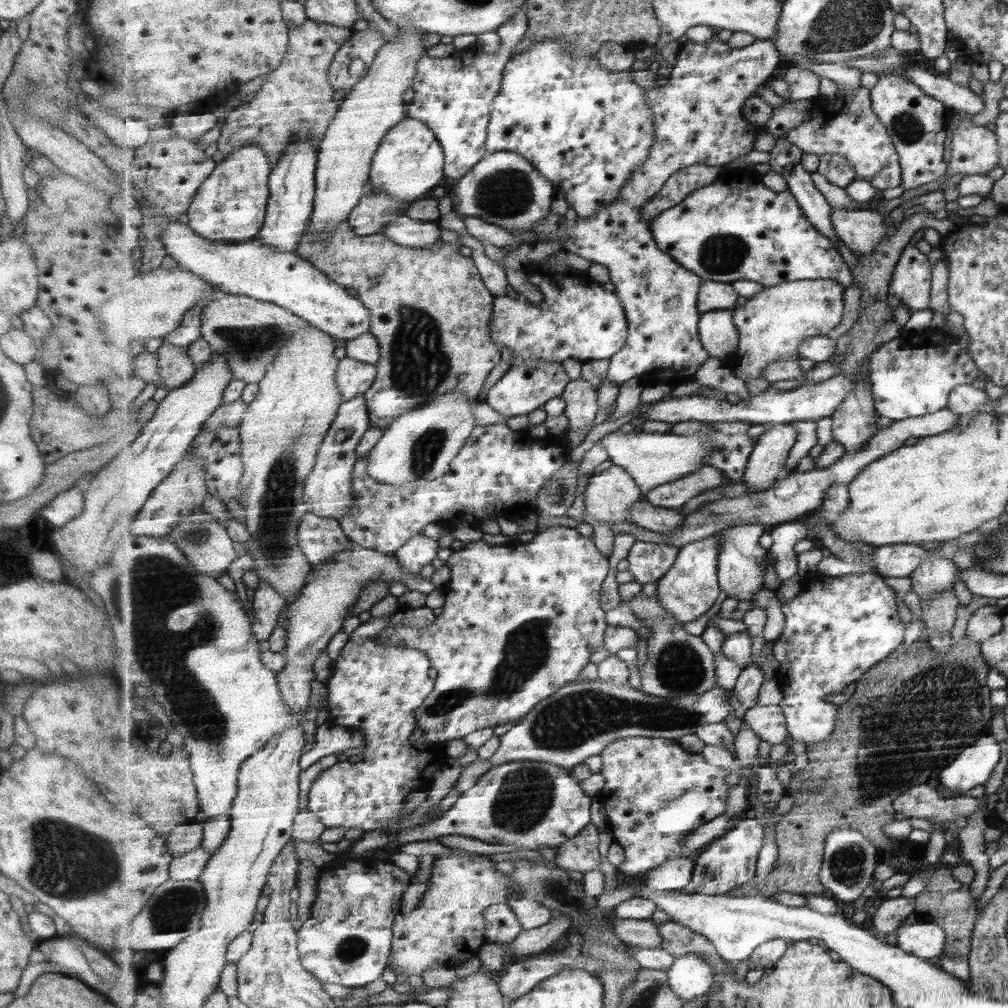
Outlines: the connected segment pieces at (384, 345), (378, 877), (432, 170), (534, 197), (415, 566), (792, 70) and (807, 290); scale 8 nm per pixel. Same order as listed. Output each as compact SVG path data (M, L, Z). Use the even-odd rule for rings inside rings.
M348 220L338 226L330 238L320 238L318 242L314 242L312 230L308 229L295 253L313 263L341 286L354 288L371 311L371 334L381 346L381 359L376 365L377 380L364 395L372 425L387 430L391 422L402 414L445 396L451 390L461 390L476 405L489 372L501 362L501 358L500 346L491 340L495 295L483 282L474 258L459 253L463 244L438 242L427 248L406 247L385 233L361 236ZM319 241L325 241L328 248L314 250L314 244Z
M396 859L350 860L339 868L326 867L320 876L318 897L312 908L311 918L299 930L298 950L303 966L325 984L361 988L381 979L393 952L394 922L401 913L401 898L403 892L411 886L411 880L411 874L407 874Z
M406 116L381 141L372 162L368 188L412 204L446 182L445 159L444 148L435 132L425 122Z
M509 150L488 153L462 179L455 189L455 210L465 217L481 218L515 233L534 230L551 213L556 186L532 162Z
M421 533L401 547L394 556L398 558L400 568L406 574L417 576L421 570L437 558L438 541L429 539Z
M789 65L782 77L789 83L792 92L791 98L785 98L784 102L812 100L818 97L821 78L813 71Z
M835 280L789 281L765 287L761 293L733 310L739 331L739 348L730 365L738 378L747 382L763 377L765 367L775 362L799 360L799 347L809 337L829 335L844 318L845 289Z

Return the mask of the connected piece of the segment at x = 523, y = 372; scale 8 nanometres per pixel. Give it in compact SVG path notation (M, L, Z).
M522 360L515 362L493 385L486 396L487 403L505 419L511 416L528 416L534 410L543 408L551 398L561 398L570 384L569 374L562 364L547 360Z

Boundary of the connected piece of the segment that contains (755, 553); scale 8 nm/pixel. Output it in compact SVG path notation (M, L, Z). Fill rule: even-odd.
M738 524L717 534L722 538L718 581L721 590L728 597L754 603L755 594L765 588L765 574L767 574L765 558L767 558L768 550L761 548L759 538L761 538L761 534L769 532L769 530L770 527L763 524Z

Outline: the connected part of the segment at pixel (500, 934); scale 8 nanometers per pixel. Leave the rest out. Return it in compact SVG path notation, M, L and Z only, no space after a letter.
M509 904L493 905L486 910L486 925L488 926L485 931L485 938L489 943L513 943L522 932L523 926L518 919L517 913L512 909Z

